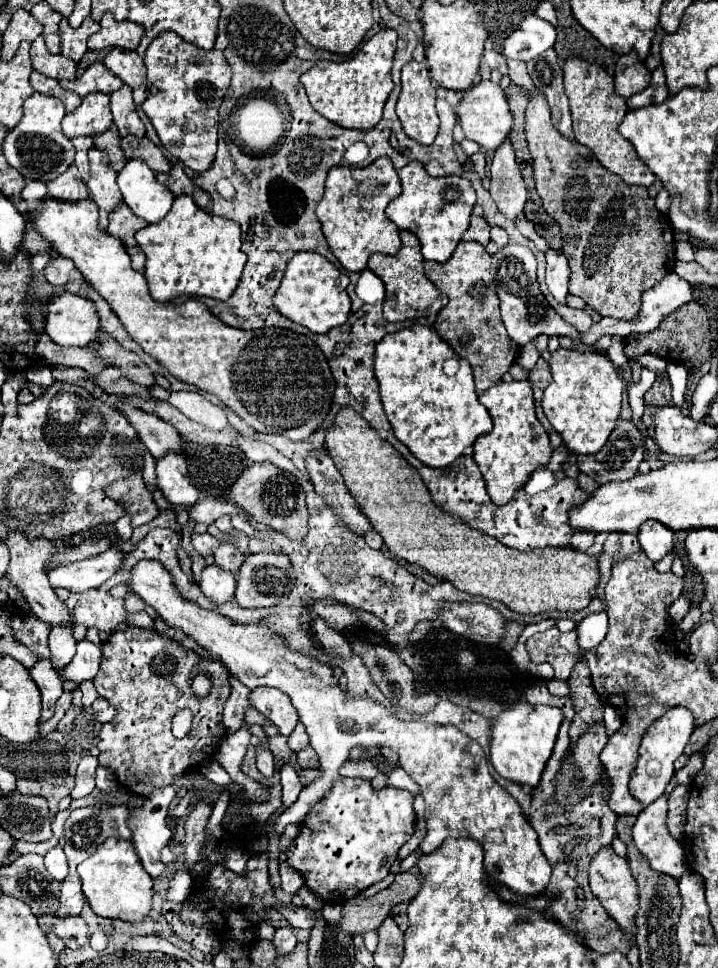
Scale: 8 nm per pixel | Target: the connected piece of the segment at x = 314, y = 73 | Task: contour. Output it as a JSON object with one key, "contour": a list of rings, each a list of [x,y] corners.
{"contour":[[[385,28],[379,34],[375,34],[371,40],[367,40],[345,62],[331,62],[331,60],[315,62],[301,76],[301,84],[307,90],[311,106],[321,116],[325,116],[327,120],[339,126],[359,128],[359,130],[373,128],[381,120],[383,104],[395,86],[391,80],[391,62],[393,62],[395,46],[397,46],[397,32]]]}

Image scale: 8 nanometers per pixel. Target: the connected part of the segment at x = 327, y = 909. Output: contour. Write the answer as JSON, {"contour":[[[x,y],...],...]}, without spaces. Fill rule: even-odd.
{"contour":[[[326,903],[323,907],[323,916],[329,923],[338,921],[342,917],[343,905],[339,903]]]}

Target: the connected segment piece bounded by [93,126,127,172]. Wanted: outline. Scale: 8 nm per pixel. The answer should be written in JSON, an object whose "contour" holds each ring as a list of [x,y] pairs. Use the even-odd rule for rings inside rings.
{"contour":[[[111,126],[107,132],[97,134],[93,140],[95,140],[95,148],[107,152],[115,172],[121,172],[121,168],[127,164],[127,160],[125,160],[121,148],[119,148],[119,140],[121,138],[119,138],[119,132],[117,132],[117,126]]]}

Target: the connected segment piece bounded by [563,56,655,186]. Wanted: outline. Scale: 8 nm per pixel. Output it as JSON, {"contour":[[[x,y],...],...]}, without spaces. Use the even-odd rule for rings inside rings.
{"contour":[[[569,56],[563,64],[563,86],[565,94],[569,98],[571,116],[573,116],[573,132],[575,140],[583,146],[587,146],[595,158],[613,174],[617,174],[627,184],[641,184],[651,186],[655,176],[649,172],[649,168],[641,162],[637,152],[633,150],[633,144],[619,134],[619,124],[623,116],[627,114],[625,98],[617,96],[613,90],[613,78],[599,66],[591,64],[579,56]]]}

